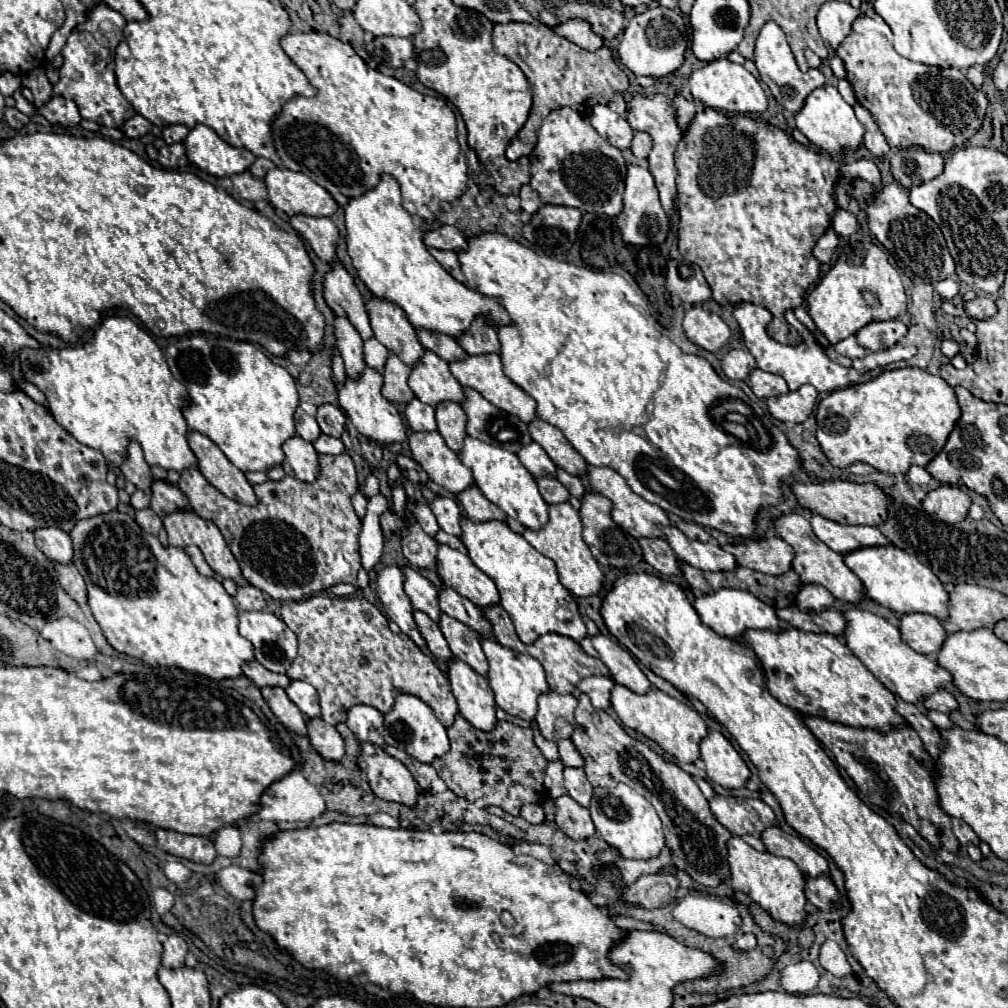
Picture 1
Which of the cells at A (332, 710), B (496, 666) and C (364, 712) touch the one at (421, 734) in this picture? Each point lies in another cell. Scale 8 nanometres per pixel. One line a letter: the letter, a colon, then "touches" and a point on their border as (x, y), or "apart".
A: touches (423, 702)
B: apart
C: touches (383, 730)

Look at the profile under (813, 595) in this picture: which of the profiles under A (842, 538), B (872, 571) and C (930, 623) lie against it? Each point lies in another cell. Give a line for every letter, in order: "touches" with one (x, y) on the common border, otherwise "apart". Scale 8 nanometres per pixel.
A: apart
B: apart
C: apart

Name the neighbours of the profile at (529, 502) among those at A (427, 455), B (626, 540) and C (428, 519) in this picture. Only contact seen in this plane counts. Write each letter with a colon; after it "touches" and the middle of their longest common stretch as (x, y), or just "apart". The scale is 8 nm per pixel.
A: touches (468, 467)
B: apart
C: apart

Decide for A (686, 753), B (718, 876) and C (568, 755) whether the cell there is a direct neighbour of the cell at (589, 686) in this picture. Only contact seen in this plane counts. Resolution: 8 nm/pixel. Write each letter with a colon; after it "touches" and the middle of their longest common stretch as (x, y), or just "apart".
A: touches (610, 695)
B: touches (591, 703)
C: apart

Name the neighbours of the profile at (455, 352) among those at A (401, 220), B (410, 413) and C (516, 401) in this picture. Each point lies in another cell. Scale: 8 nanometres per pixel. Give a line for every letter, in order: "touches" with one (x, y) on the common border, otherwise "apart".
A: touches (437, 332)
B: apart
C: touches (459, 360)

